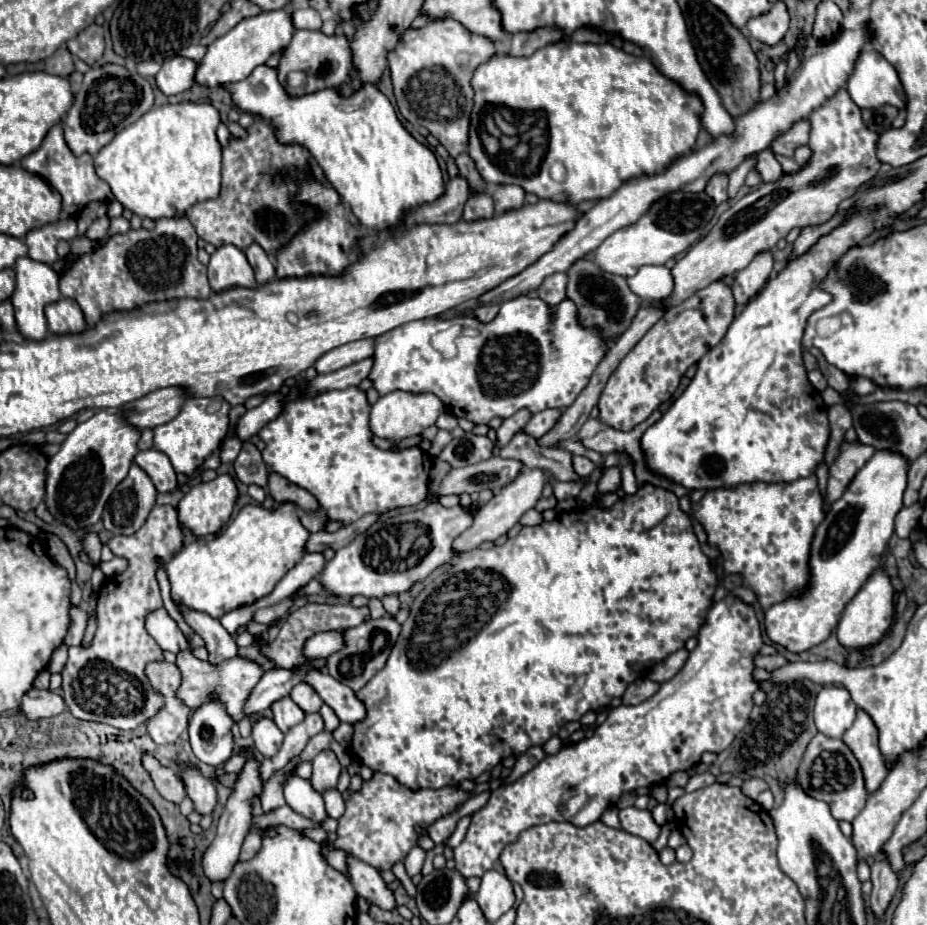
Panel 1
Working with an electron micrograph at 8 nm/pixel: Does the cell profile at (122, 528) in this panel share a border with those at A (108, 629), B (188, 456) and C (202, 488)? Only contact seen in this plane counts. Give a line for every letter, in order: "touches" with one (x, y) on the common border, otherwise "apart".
A: touches (139, 527)
B: apart
C: apart

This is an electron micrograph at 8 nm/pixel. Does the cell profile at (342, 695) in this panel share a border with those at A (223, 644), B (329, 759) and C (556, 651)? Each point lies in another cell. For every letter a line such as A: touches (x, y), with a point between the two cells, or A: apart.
A: apart
B: apart
C: touches (363, 706)

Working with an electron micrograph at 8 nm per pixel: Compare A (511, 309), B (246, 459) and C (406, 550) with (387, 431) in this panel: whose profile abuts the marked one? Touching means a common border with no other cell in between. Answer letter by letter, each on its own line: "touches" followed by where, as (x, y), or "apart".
A: touches (417, 394)
B: apart
C: apart

